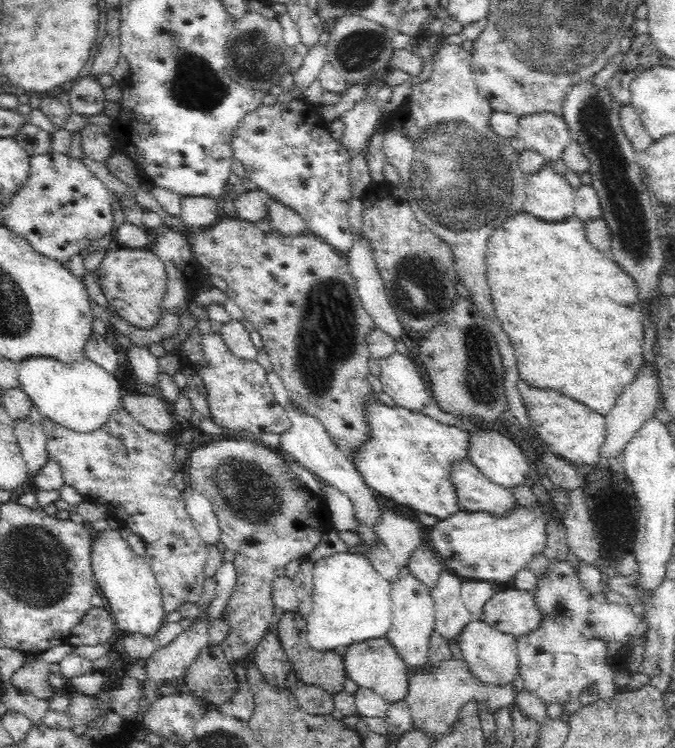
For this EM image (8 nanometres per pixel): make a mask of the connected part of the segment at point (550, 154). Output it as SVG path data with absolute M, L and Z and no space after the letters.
M541 112L519 117L517 137L524 142L526 150L539 152L549 161L557 161L571 141L563 116L554 112Z

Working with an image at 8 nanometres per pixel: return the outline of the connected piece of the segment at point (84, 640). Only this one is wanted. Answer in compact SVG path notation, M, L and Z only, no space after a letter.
M92 607L86 616L73 628L67 644L77 646L100 646L108 644L114 636L115 624L110 612L103 607Z

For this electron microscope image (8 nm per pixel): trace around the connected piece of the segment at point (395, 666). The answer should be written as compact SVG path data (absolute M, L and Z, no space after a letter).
M386 637L354 643L340 652L343 655L346 678L356 682L359 688L370 689L389 703L404 701L409 686L406 667Z

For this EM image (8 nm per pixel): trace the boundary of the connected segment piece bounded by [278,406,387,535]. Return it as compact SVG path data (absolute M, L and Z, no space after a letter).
M292 406L288 407L286 413L290 419L290 428L280 434L278 448L280 447L282 452L290 454L294 460L297 460L304 468L307 468L317 479L321 479L348 497L348 500L352 503L352 517L354 517L355 523L353 530L350 532L358 535L360 528L368 528L375 533L376 528L382 522L384 511L387 510L382 503L378 502L380 500L378 492L364 480L354 462L346 459L334 447L334 443L328 437L328 433L326 433L322 424L316 419L304 416L304 413L296 411Z

